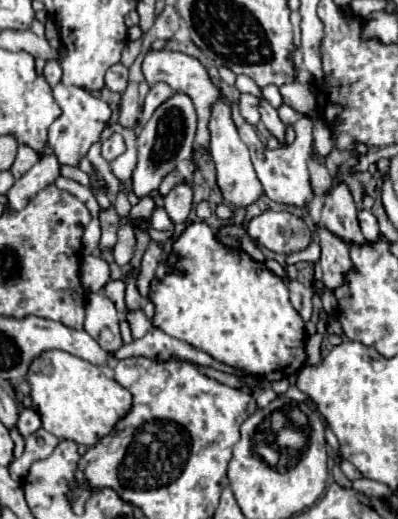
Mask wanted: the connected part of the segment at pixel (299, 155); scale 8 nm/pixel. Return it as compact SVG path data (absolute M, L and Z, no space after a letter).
M234 102L231 104L232 118L236 122L236 128L238 128L238 134L240 138L246 142L246 146L250 148L250 156L252 156L252 164L254 164L254 170L258 174L258 180L262 182L264 186L264 194L274 200L274 202L280 202L280 204L290 204L290 206L306 206L308 202L312 202L314 194L312 194L312 188L310 188L310 178L308 178L308 168L306 168L306 162L310 158L310 150L312 150L312 118L310 116L302 116L296 124L294 124L294 130L296 130L296 140L294 144L290 146L284 146L284 148L276 148L276 150L270 150L266 148L258 136L256 136L256 130L246 124L238 112L238 104Z

